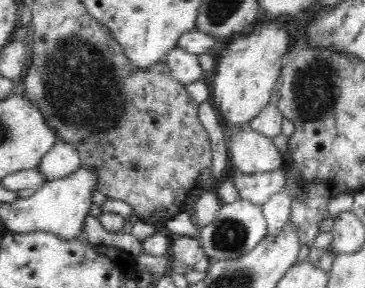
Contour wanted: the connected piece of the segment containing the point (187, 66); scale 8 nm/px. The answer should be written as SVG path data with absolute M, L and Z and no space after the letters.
M176 48L166 54L163 61L168 66L172 78L179 83L188 85L194 81L209 80L209 76L202 72L196 54Z

